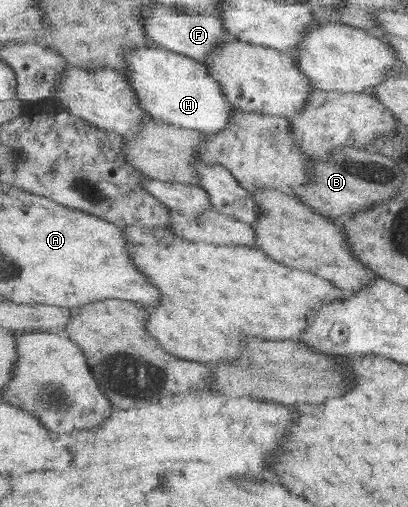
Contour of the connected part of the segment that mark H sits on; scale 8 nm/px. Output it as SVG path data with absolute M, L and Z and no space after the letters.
M157 45L132 48L126 59L128 60L128 72L125 76L132 84L132 90L136 92L142 107L150 114L151 118L181 128L201 131L205 135L222 132L230 126L232 110L237 108L226 95L222 84L210 75L205 63Z

